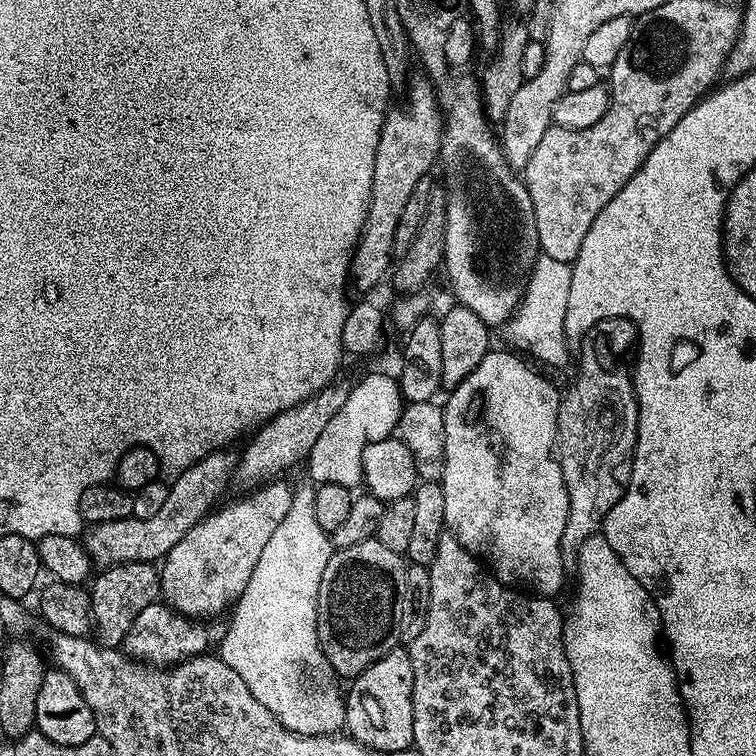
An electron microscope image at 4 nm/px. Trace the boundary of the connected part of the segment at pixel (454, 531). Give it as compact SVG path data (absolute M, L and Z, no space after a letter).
M489 350L486 354L486 358L482 358L482 362L478 362L478 366L473 370L464 381L462 381L457 388L451 389L447 393L448 404L443 405L444 410L444 421L446 422L446 458L444 459L444 493L446 494L446 518L444 519L447 531L454 538L458 538L458 542L462 542L462 546L467 552L471 552L473 556L479 558L487 567L490 569L493 576L496 579L503 582L503 584L509 586L515 586L520 590L527 590L529 593L538 596L547 596L549 598L559 597L560 587L564 584L564 571L566 571L566 565L564 563L564 555L560 547L562 546L562 534L566 530L566 514L568 513L568 495L566 494L566 482L562 478L562 470L560 469L560 463L556 461L556 423L558 422L558 410L562 403L561 393L556 393L556 388L547 380L544 376L539 376L534 369L531 368L533 365L529 363L527 359L521 358L515 351L507 350L508 352L496 352L496 350Z

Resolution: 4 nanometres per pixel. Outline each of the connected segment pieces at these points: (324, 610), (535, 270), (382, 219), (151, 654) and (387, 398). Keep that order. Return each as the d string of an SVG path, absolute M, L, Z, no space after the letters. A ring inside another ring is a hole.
M375 538L358 542L358 546L336 548L330 562L326 562L326 571L322 573L322 582L318 586L318 606L316 607L316 633L320 649L328 660L337 677L361 676L378 658L401 643L402 601L406 598L406 564L401 553L386 550L382 542Z
M543 254L537 256L536 265L532 267L532 273L528 275L524 297L521 298L520 305L516 307L516 313L502 328L505 338L513 344L509 345L517 353L533 361L541 360L552 368L560 368L567 362L569 333L566 331L566 301L570 295L571 277L571 264L558 262L558 258L550 258Z
M427 78L419 79L416 81L413 79L407 85L408 101L401 108L389 107L388 115L384 117L382 134L378 138L378 154L374 158L372 197L364 229L360 231L356 252L352 255L350 276L354 281L354 288L360 292L368 292L371 288L378 287L383 280L385 283L394 260L392 257L394 234L402 210L405 209L407 199L414 193L419 180L427 177L432 167L434 169L437 167L440 158L445 113L436 101L432 81Z
M157 602L146 606L124 635L122 645L123 651L127 652L133 660L140 661L141 664L147 664L153 668L167 668L174 664L180 664L188 660L191 656L203 656L209 651L208 644L212 646L219 645L223 638L226 628L223 623L208 622L189 619L187 616L181 616L175 608L168 607L163 602Z
M372 370L359 383L360 390L358 392L349 391L346 406L342 406L342 410L338 410L338 414L334 414L334 418L330 418L330 422L326 422L326 430L322 430L322 434L318 434L318 442L314 442L314 446L306 459L308 476L310 479L316 480L312 482L317 485L337 484L338 486L355 489L363 481L364 472L356 470L354 454L348 456L352 462L348 462L348 468L346 468L346 462L344 462L344 434L360 434L362 442L364 442L364 436L387 440L395 433L396 423L400 421L400 414L406 407L406 400L401 395L399 383L391 375L382 378L382 370L380 370L380 378L374 378L374 370ZM362 392L364 392L364 398L374 400L370 406L358 406L356 400L362 398Z

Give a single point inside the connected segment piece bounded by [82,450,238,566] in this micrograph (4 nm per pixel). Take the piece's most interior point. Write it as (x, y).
(192, 495)

